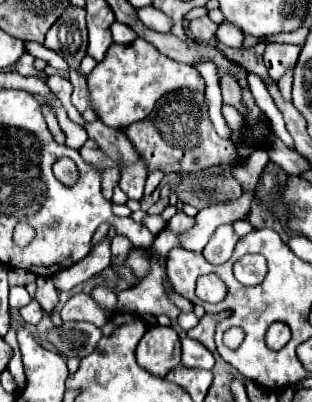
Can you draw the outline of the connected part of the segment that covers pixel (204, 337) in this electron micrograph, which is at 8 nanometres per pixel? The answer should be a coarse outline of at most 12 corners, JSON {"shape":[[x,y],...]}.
{"shape":[[209,313],[187,335],[215,353],[215,323]]}

